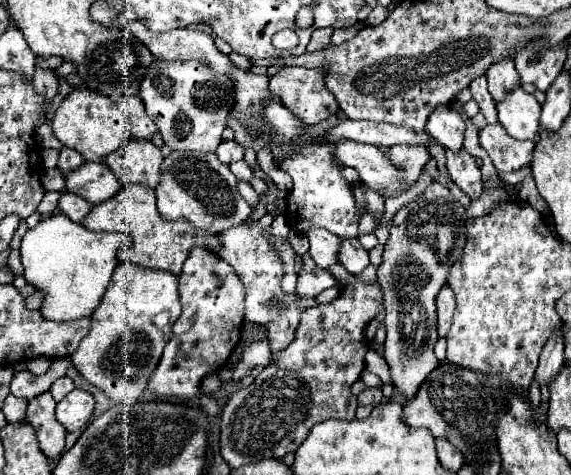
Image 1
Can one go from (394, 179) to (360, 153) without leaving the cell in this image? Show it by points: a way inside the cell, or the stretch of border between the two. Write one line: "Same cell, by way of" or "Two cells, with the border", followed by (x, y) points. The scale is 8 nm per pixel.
Same cell, by way of (375, 161)

